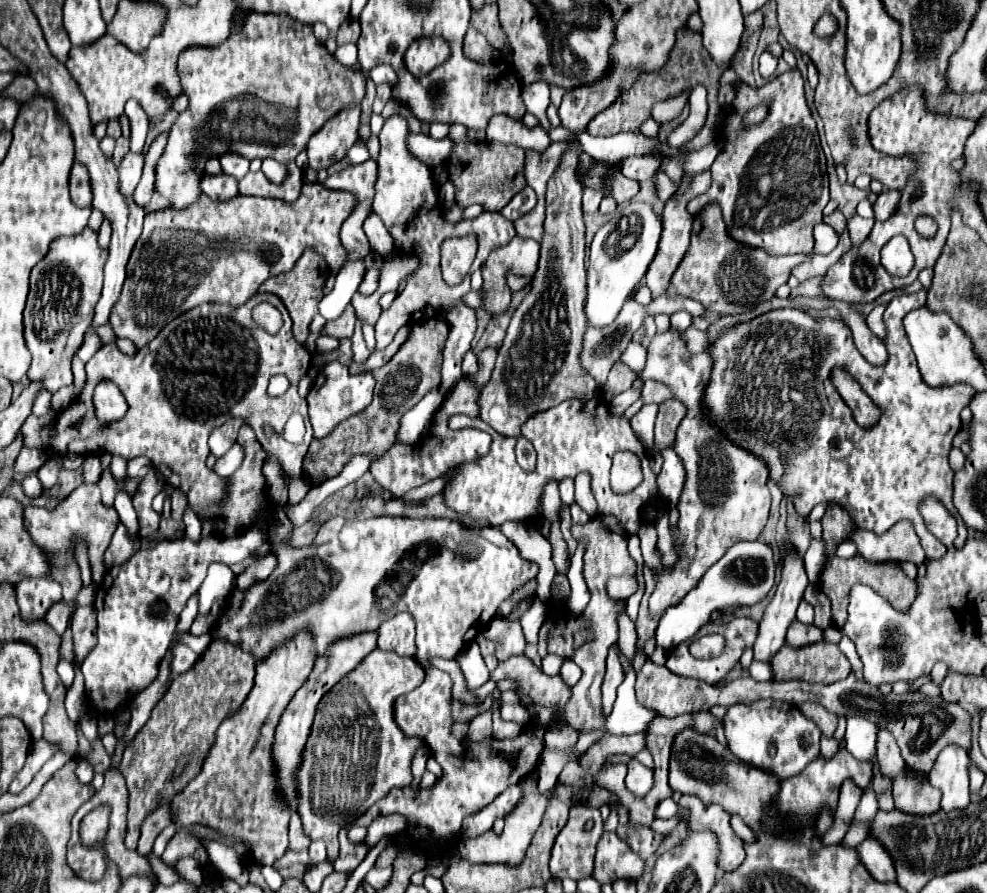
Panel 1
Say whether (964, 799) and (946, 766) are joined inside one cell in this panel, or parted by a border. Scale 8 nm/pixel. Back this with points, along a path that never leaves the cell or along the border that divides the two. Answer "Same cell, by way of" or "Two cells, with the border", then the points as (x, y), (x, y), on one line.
Same cell, by way of (957, 788)

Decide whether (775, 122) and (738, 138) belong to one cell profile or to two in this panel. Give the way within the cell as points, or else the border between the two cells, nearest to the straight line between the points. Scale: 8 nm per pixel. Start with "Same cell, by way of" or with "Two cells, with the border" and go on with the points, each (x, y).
Same cell, by way of (759, 137)

